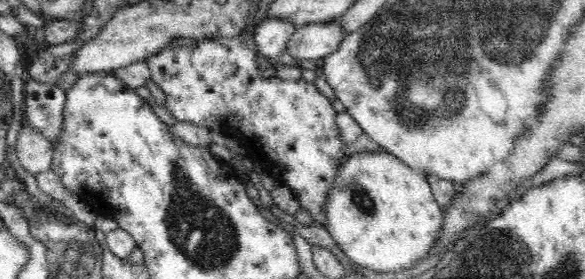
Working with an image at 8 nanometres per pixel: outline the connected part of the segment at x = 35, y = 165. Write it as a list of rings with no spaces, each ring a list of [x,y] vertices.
[[[32,126],[22,127],[16,139],[17,157],[25,171],[36,175],[51,170],[53,143]]]

